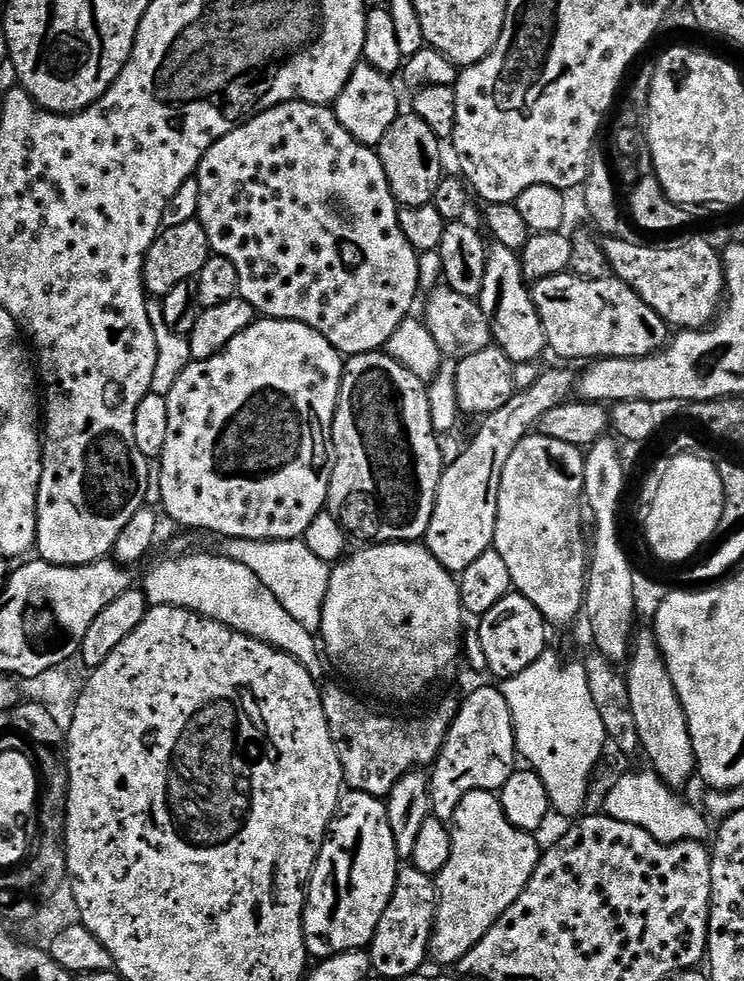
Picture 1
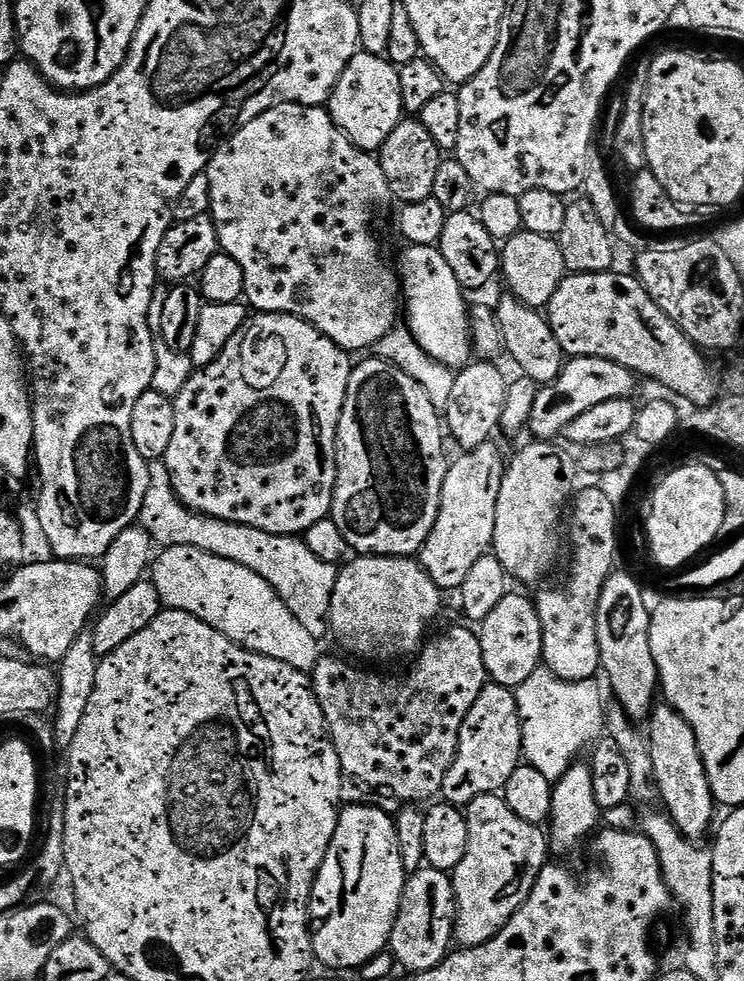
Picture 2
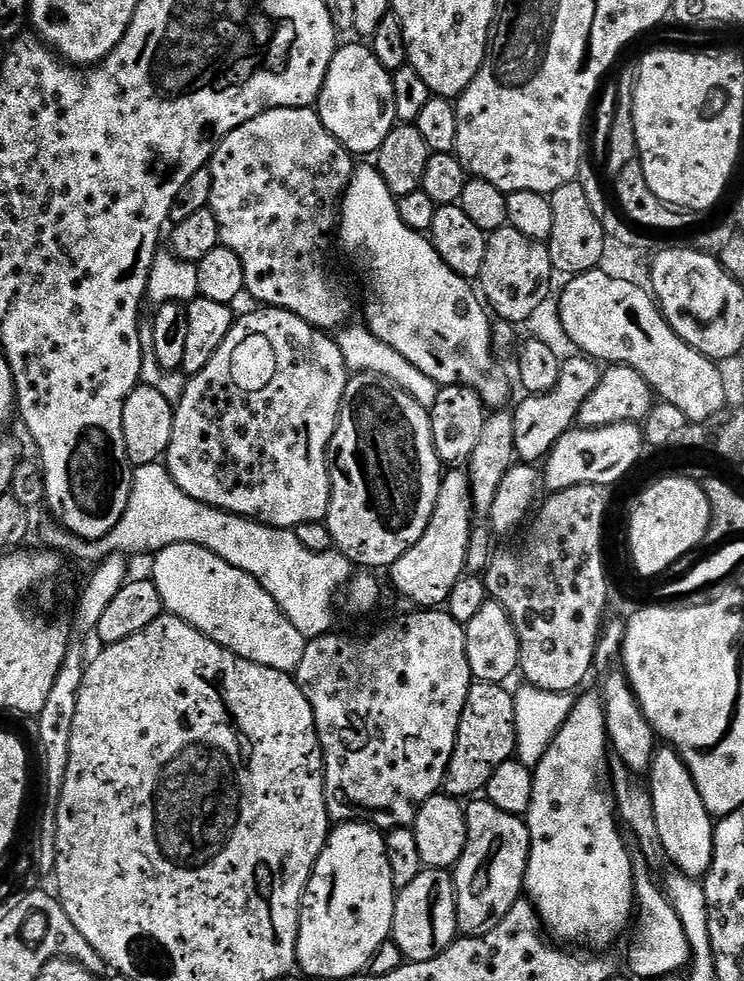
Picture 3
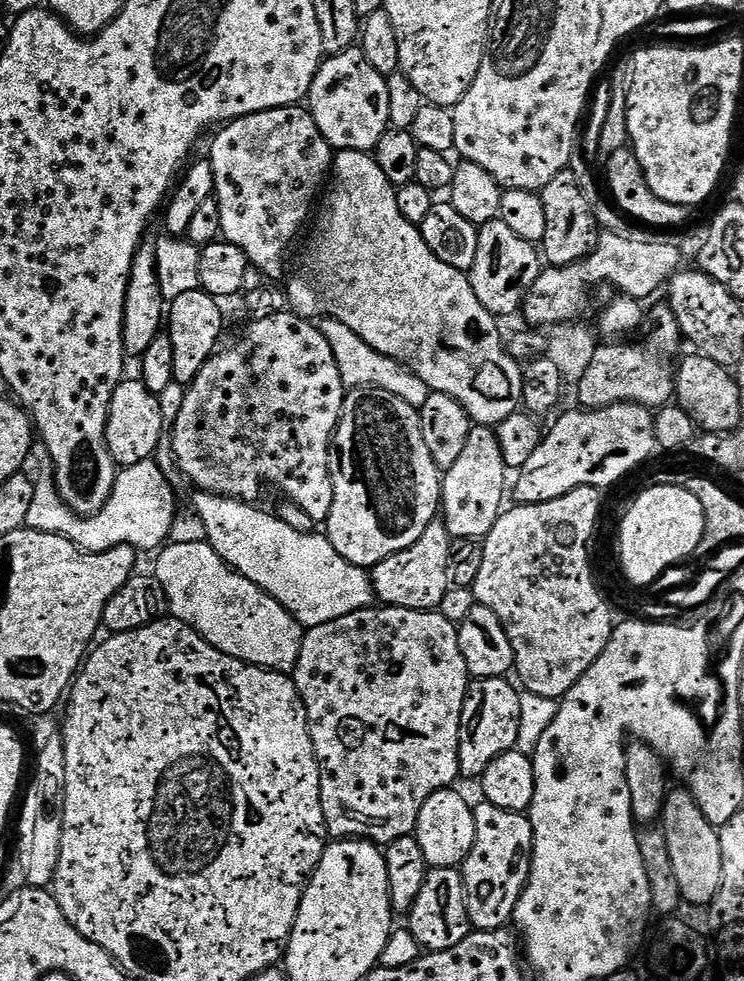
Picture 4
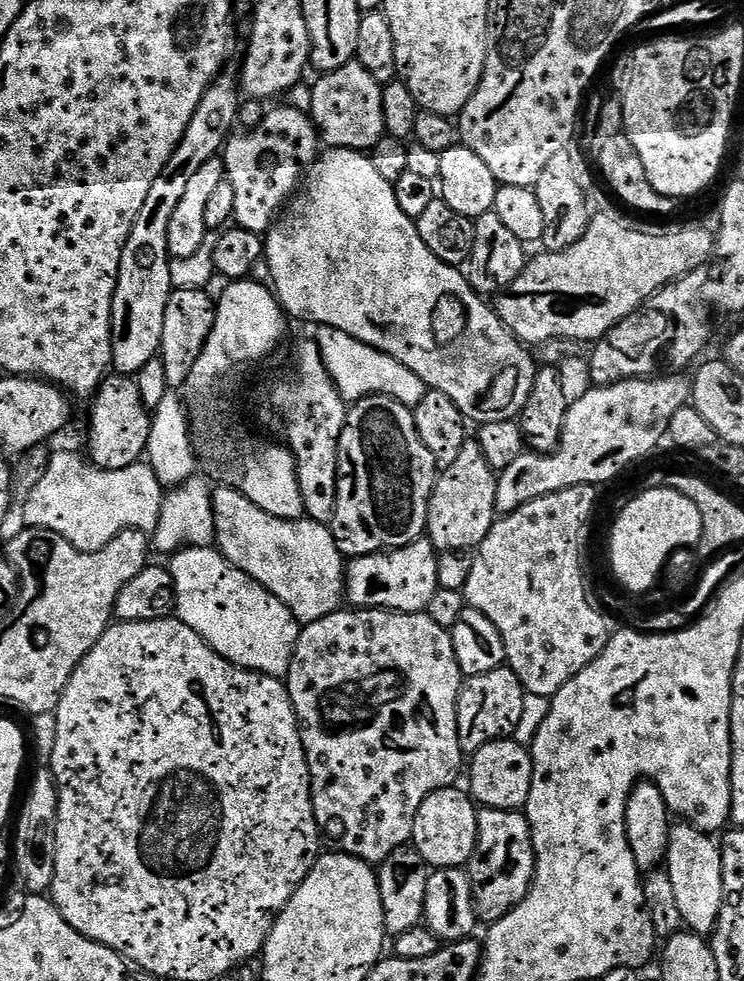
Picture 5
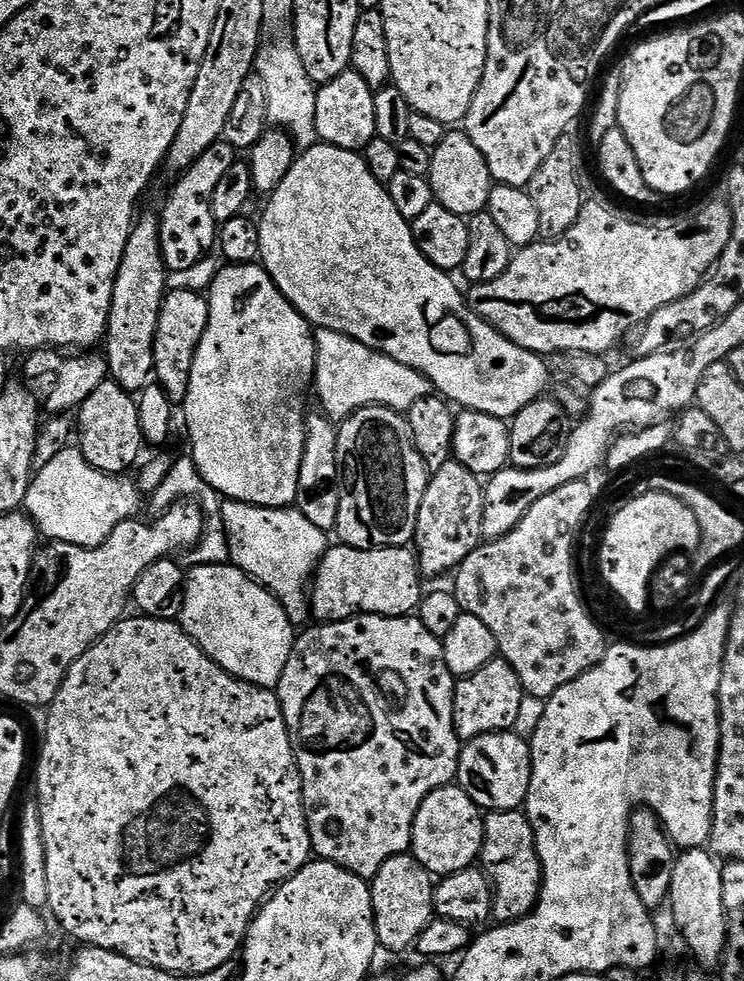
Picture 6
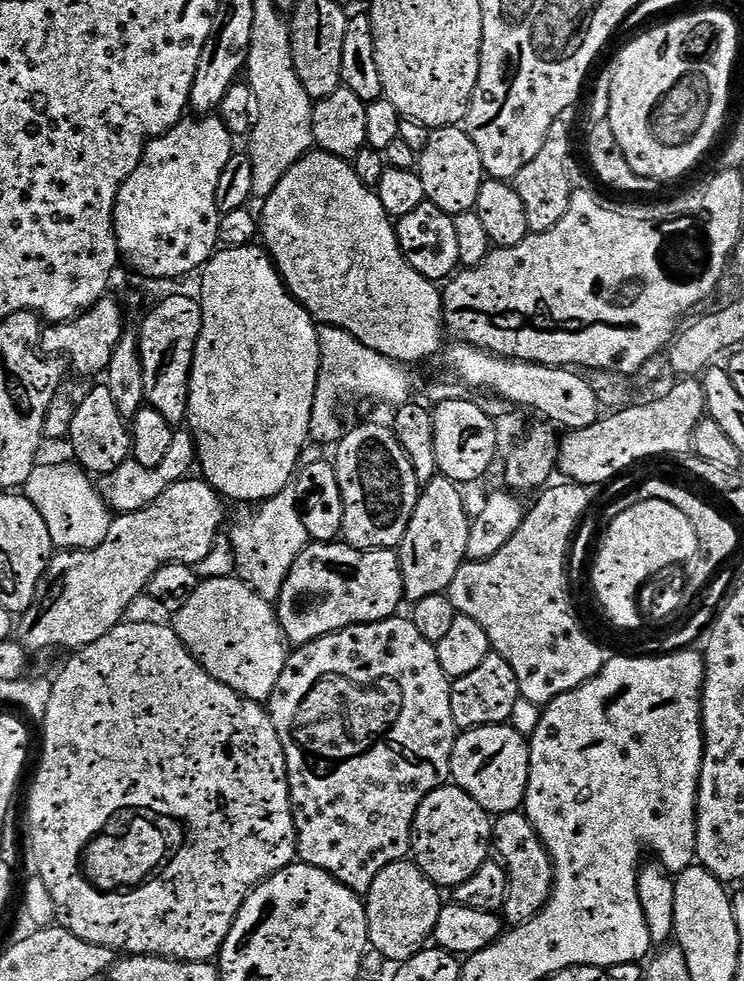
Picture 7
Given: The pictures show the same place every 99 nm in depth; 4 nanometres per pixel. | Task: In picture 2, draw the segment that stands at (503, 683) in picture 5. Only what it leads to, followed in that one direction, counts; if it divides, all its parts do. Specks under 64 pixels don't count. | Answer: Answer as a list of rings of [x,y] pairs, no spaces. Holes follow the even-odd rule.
[[[485,683],[460,727],[456,757],[440,787],[443,799],[449,804],[467,806],[474,798],[499,793],[521,760],[522,734],[515,691]]]

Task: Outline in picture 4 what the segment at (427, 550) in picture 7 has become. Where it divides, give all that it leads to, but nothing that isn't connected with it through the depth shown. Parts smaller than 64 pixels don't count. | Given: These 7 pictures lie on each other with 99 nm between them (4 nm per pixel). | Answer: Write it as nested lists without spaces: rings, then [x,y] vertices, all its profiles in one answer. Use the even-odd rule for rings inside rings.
[[[474,426],[470,430],[470,438],[466,438],[466,446],[454,466],[450,466],[440,482],[440,512],[442,523],[453,541],[483,541],[485,536],[494,530],[494,522],[498,522],[501,512],[505,511],[506,484],[504,479],[510,476],[510,470],[504,465],[500,443],[496,437],[496,429],[492,426]]]

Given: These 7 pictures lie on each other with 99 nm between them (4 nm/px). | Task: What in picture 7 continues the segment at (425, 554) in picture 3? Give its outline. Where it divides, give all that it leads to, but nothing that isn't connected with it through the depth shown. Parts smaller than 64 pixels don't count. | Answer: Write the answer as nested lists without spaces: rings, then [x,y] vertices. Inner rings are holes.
[[[312,542],[302,550],[302,554],[298,554],[294,566],[290,566],[290,574],[286,574],[286,582],[282,586],[280,596],[274,601],[274,607],[285,641],[289,645],[299,646],[342,630],[346,626],[389,620],[401,611],[400,604],[402,605],[403,600],[402,570],[399,555],[395,551],[361,550],[352,548],[346,542],[331,544]]]

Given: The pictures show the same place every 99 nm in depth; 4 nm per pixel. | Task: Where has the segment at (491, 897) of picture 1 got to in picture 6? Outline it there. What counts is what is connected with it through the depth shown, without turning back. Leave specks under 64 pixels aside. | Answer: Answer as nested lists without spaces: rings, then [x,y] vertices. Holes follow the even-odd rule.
[[[523,811],[488,812],[484,818],[484,845],[479,863],[492,882],[492,920],[497,925],[512,924],[536,909],[542,873],[534,830]]]

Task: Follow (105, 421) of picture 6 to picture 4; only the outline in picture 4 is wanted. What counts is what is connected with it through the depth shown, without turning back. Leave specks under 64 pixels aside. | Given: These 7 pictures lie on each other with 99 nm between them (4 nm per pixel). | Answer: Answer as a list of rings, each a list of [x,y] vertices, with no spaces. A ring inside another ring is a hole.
[[[125,378],[114,390],[110,398],[110,410],[106,422],[106,442],[110,446],[110,454],[121,469],[134,466],[143,460],[155,457],[161,447],[160,438],[165,437],[166,425],[159,406],[159,395],[150,391],[139,378]]]

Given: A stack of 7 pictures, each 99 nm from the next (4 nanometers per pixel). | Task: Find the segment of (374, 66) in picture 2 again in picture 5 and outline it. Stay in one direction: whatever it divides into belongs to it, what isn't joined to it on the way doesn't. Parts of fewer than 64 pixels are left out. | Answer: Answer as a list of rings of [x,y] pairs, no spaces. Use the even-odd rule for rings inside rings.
[[[355,62],[333,72],[325,72],[317,84],[311,85],[312,107],[310,115],[316,131],[328,148],[349,148],[367,153],[384,137],[384,89],[363,66]]]

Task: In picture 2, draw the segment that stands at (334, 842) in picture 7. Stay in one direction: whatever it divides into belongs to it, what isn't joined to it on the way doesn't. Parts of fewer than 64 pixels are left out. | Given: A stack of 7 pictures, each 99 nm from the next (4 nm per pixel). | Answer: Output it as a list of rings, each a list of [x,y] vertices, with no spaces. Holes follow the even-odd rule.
[[[452,628],[449,630],[449,632],[444,632],[441,634],[441,636],[436,636],[433,638],[432,641],[431,640],[432,637],[427,641],[427,643],[423,645],[423,647],[419,649],[418,655],[415,657],[415,659],[411,661],[411,663],[413,662],[412,669],[410,669],[409,672],[405,674],[405,676],[379,676],[379,674],[376,672],[363,672],[362,669],[355,668],[354,665],[347,664],[346,661],[339,660],[339,658],[336,656],[327,656],[327,654],[320,656],[316,664],[313,665],[310,673],[310,683],[312,685],[312,691],[315,692],[316,701],[319,702],[320,709],[322,710],[322,714],[324,715],[324,727],[326,729],[327,739],[331,740],[332,745],[334,746],[334,750],[336,751],[336,753],[338,754],[338,758],[340,759],[341,773],[343,773],[343,775],[347,777],[347,779],[349,776],[350,779],[357,780],[358,783],[365,784],[365,786],[368,788],[376,788],[377,794],[380,795],[382,799],[393,800],[393,802],[396,803],[396,806],[400,805],[408,806],[411,805],[413,802],[420,802],[416,800],[429,799],[428,801],[431,801],[433,799],[433,797],[431,798],[431,796],[434,794],[437,795],[437,793],[440,792],[440,787],[442,786],[442,782],[444,781],[444,775],[446,774],[446,770],[449,768],[449,766],[451,766],[452,759],[456,757],[456,747],[458,746],[458,738],[460,737],[460,727],[462,726],[462,722],[466,718],[466,714],[470,710],[470,706],[474,706],[474,702],[478,698],[478,694],[480,693],[480,691],[482,691],[486,681],[488,680],[488,671],[486,670],[484,663],[482,662],[480,637],[479,635],[477,635],[475,631],[473,631],[473,629],[471,632],[471,630],[468,628]]]

